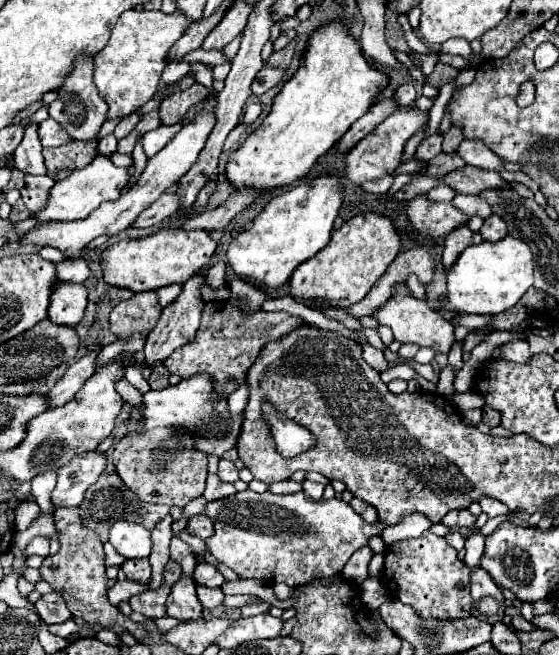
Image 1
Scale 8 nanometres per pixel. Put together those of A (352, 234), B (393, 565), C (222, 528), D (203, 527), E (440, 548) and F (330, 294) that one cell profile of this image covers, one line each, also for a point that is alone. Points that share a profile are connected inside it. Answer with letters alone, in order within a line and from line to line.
A F
B E
C
D

